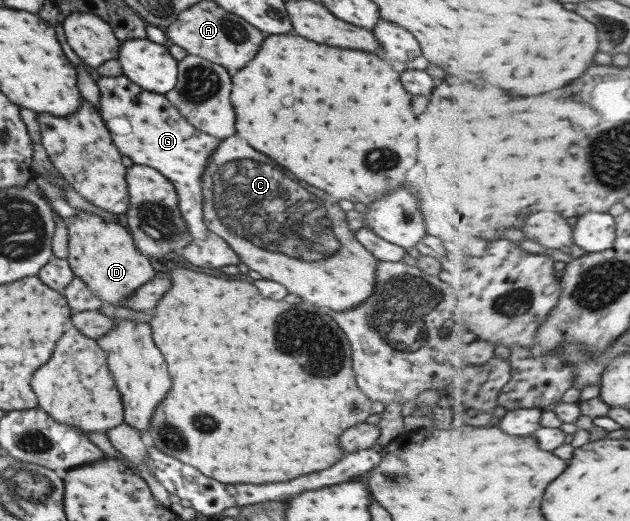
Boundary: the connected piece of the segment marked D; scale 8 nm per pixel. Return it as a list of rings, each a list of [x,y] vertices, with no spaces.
[[[79,210],[77,215],[65,219],[68,229],[68,265],[75,276],[80,277],[103,302],[122,306],[127,296],[134,294],[155,271],[149,258],[135,247],[130,230],[117,222],[105,221],[99,215]]]

